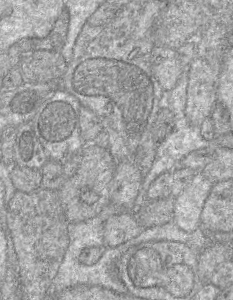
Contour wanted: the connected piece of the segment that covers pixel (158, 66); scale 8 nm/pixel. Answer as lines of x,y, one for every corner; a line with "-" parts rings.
163,46
153,48
151,65
153,74
164,91
171,91
185,70
176,50

